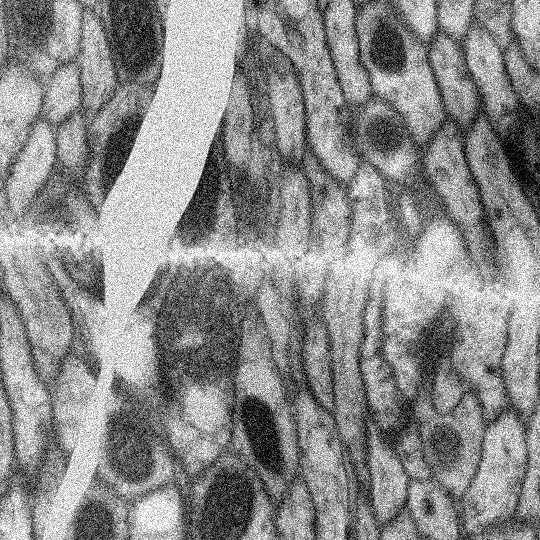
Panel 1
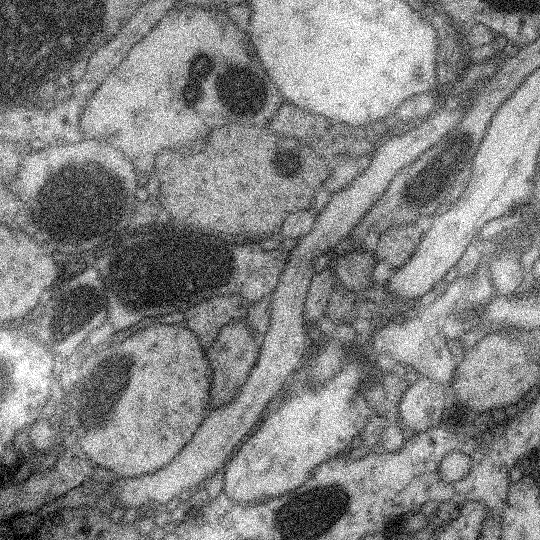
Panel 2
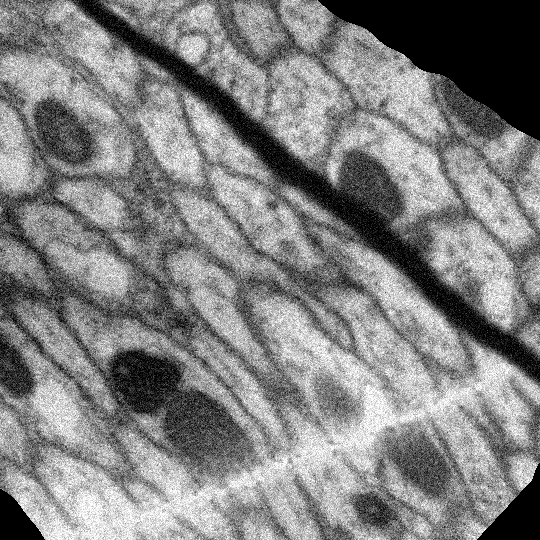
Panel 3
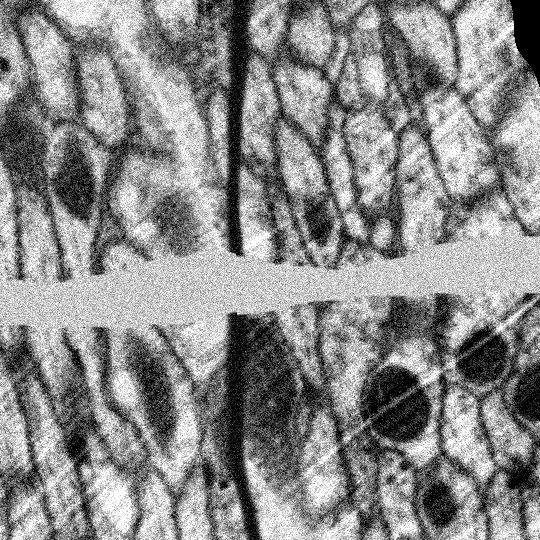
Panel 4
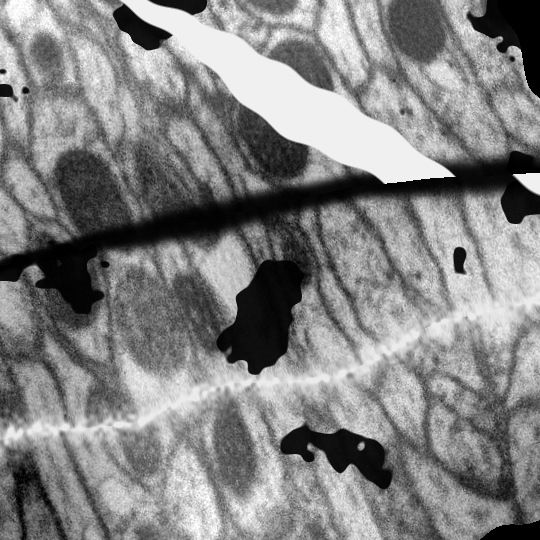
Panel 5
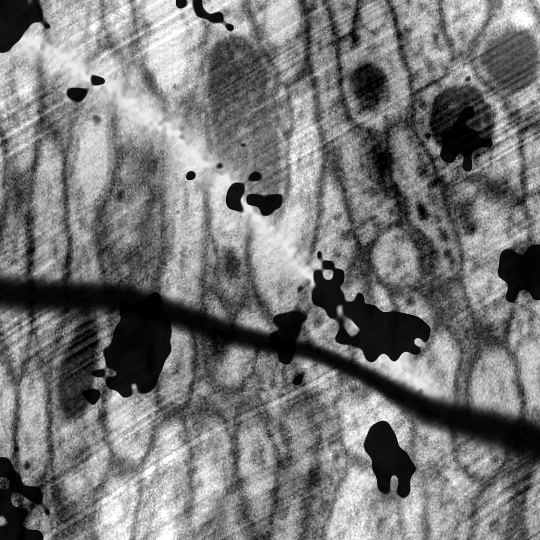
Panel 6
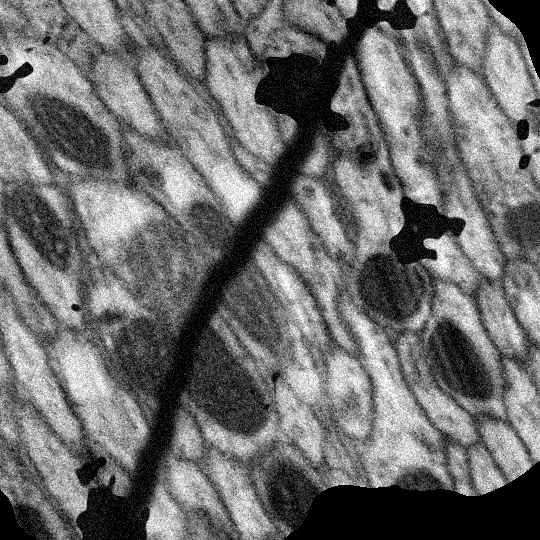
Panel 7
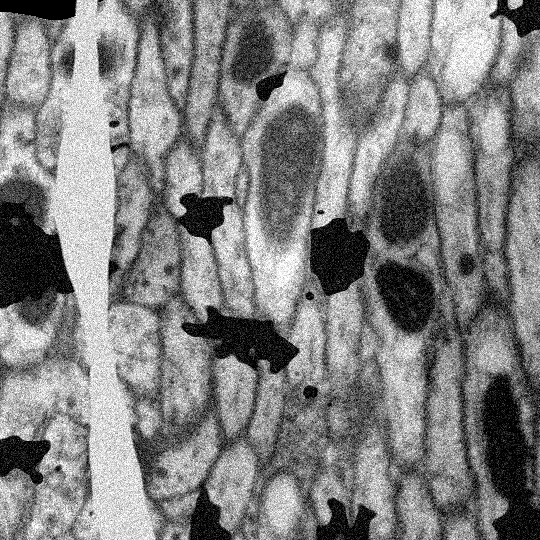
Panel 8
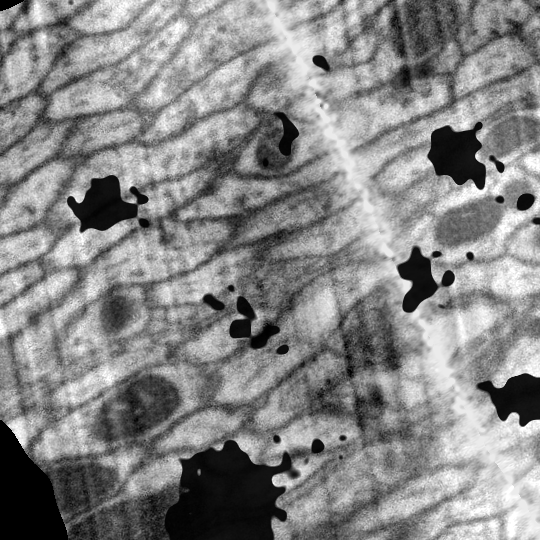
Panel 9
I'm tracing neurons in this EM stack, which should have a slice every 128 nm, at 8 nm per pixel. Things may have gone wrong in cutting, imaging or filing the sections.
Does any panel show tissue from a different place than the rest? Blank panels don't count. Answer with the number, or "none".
2

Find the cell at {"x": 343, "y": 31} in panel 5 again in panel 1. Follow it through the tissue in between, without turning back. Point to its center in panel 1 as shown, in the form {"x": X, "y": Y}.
{"x": 445, "y": 168}

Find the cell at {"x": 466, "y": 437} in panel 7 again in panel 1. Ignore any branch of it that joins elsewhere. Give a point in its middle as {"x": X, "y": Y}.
{"x": 339, "y": 18}

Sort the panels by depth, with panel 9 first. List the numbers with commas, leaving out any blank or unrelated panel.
9, 1, 7, 5, 4, 6, 8, 3

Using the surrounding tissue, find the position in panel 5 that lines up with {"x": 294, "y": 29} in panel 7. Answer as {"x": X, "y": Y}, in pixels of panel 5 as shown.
{"x": 444, "y": 353}

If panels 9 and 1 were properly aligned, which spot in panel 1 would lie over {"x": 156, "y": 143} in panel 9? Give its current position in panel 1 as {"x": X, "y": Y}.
{"x": 439, "y": 167}

